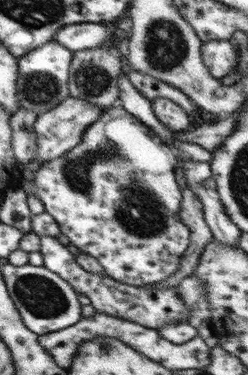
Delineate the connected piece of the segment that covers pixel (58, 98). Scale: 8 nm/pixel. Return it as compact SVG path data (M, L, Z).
M52 39L50 42L33 49L30 53L17 58L18 81L16 88L18 88L18 93L16 96L18 96L22 109L34 111L40 115L53 109L70 95L68 82L72 55L73 51Z

